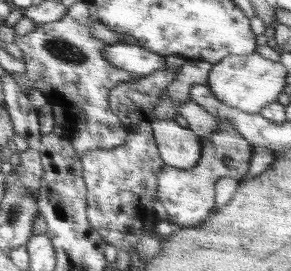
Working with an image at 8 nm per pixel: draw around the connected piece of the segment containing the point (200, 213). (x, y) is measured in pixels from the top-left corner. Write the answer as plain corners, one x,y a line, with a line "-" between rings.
216,118
216,131
201,140
201,156
191,168
177,168
165,164
157,172
158,199
165,207
169,222
180,226
201,224
215,209
215,184
222,177
242,181
254,154
254,147
244,139
231,122
225,118

